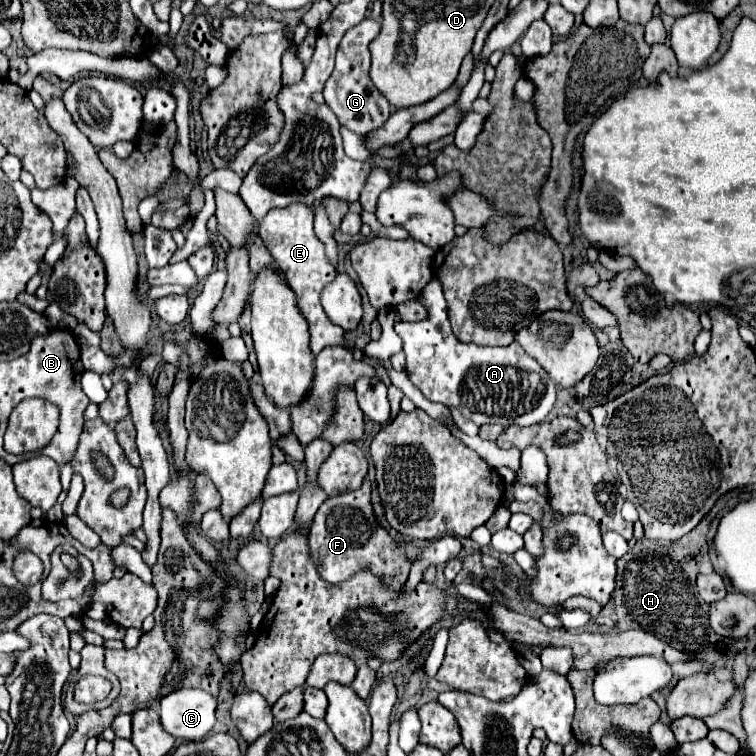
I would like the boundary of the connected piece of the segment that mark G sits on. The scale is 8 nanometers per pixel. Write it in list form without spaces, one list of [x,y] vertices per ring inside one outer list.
[[[363,19],[357,27],[345,33],[339,49],[337,49],[337,61],[331,77],[325,83],[323,97],[329,109],[337,115],[339,123],[353,131],[355,135],[367,135],[369,131],[381,127],[387,117],[391,115],[391,105],[387,99],[377,91],[377,87],[369,79],[369,43],[379,33],[381,25],[373,19]]]

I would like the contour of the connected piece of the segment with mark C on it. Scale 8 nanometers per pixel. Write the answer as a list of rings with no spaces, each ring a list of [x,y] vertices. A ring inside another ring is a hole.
[[[179,689],[161,699],[161,725],[173,737],[201,741],[215,725],[217,699],[201,689]]]

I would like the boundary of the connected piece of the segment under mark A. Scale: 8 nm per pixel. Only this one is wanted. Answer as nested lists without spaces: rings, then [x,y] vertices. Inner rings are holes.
[[[435,277],[418,299],[427,309],[427,319],[415,323],[397,321],[395,333],[403,339],[403,351],[407,355],[405,371],[411,383],[429,401],[459,409],[461,415],[475,425],[499,423],[509,427],[545,421],[555,403],[555,383],[541,365],[519,347],[519,343],[507,347],[461,343],[451,331],[447,303]]]

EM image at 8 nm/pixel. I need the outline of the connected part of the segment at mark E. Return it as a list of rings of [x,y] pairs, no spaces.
[[[293,203],[283,209],[271,209],[261,221],[261,239],[279,265],[281,273],[285,275],[289,287],[299,297],[299,307],[311,325],[311,351],[317,355],[323,347],[329,345],[343,345],[343,329],[333,325],[321,307],[321,291],[327,283],[335,279],[335,269],[329,265],[325,257],[325,247],[315,237],[313,231],[313,217],[315,213],[311,207],[303,207],[303,203]]]

